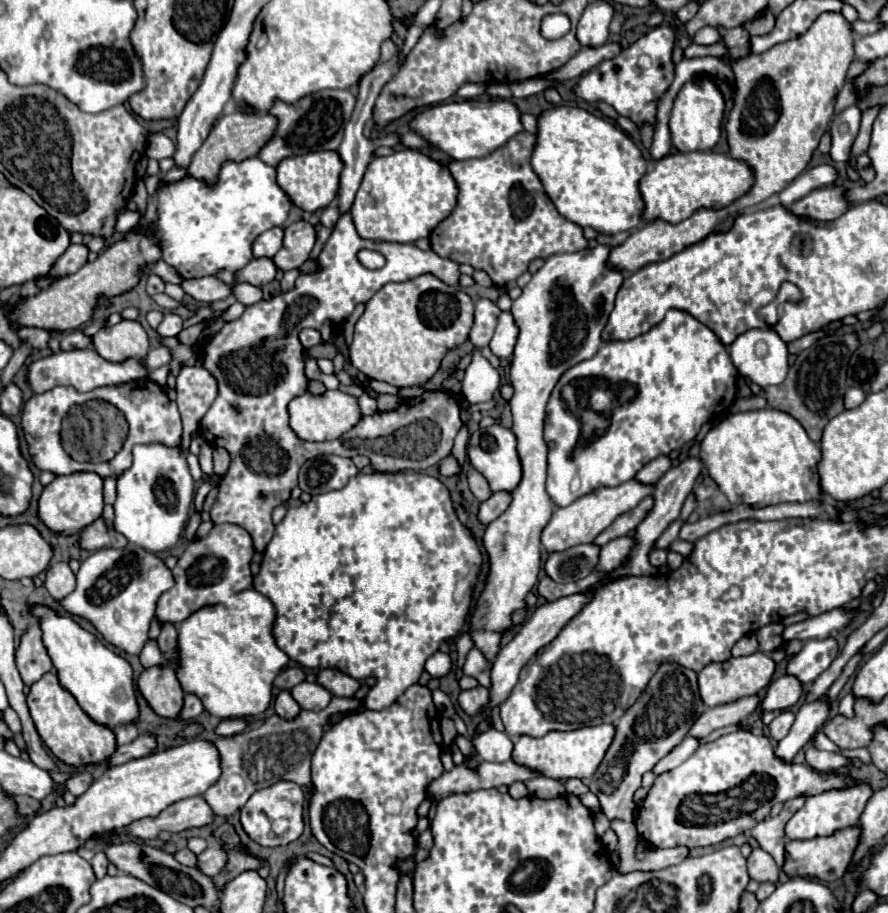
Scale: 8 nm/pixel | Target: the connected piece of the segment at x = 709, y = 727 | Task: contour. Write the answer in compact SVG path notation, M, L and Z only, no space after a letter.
M748 695L742 697L734 703L726 703L726 705L718 705L712 709L706 709L698 721L692 725L690 735L692 737L706 737L710 735L714 729L726 727L726 725L734 725L740 721L746 721L750 713L754 713L760 707L760 695Z

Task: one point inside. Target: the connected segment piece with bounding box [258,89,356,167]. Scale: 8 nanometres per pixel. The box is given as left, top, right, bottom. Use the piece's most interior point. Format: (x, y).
(315, 123)

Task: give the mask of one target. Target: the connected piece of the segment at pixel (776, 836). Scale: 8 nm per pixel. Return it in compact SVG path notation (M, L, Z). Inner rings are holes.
M796 797L784 803L784 809L780 811L778 817L768 817L764 821L760 821L750 835L758 841L758 845L770 853L776 863L782 867L784 863L784 845L786 845L786 837L784 837L784 825L788 823L788 819L804 805L804 797Z

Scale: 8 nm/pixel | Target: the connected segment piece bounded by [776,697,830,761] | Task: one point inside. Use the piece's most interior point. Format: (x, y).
(812, 716)

